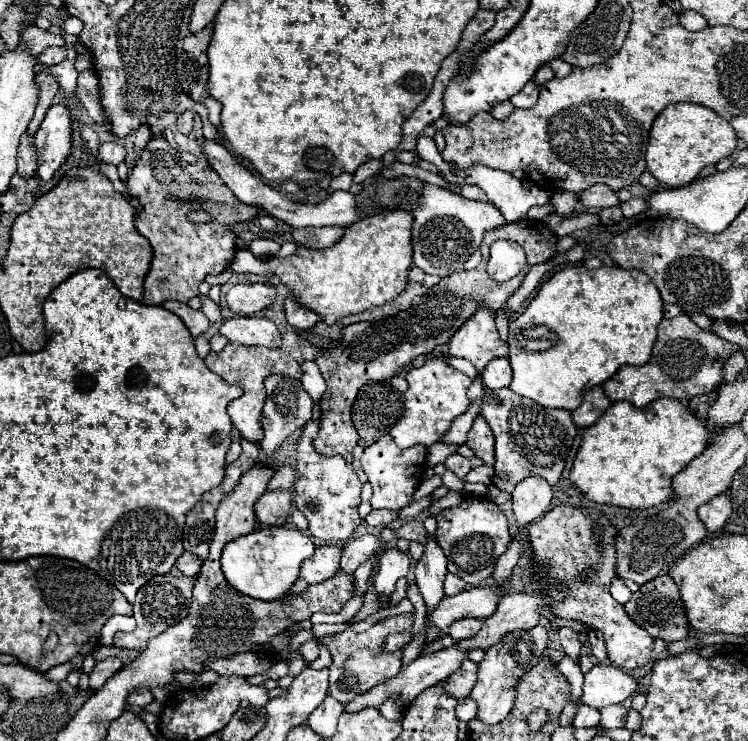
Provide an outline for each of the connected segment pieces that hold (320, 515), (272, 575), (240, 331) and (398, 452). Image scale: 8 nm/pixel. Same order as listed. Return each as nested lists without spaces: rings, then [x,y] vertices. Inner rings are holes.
[[[310,420],[298,438],[296,446],[296,470],[300,476],[296,478],[296,508],[308,518],[308,530],[312,536],[322,542],[342,542],[352,536],[356,526],[362,522],[358,516],[360,506],[360,490],[362,484],[354,472],[354,468],[342,456],[324,456],[314,450],[314,436],[318,432],[318,420]]]
[[[264,526],[246,536],[228,542],[222,550],[222,572],[226,580],[246,596],[258,600],[284,598],[292,584],[298,580],[302,560],[312,556],[314,542],[300,530],[288,530],[278,526]]]
[[[232,316],[220,326],[220,334],[232,344],[240,346],[266,346],[280,348],[280,332],[268,318],[258,316]]]
[[[386,434],[380,440],[376,440],[372,446],[368,446],[360,458],[362,462],[362,470],[368,476],[368,482],[372,484],[372,508],[380,508],[380,510],[392,510],[398,512],[402,506],[412,502],[412,496],[422,480],[424,474],[424,464],[426,464],[426,446],[416,444],[412,448],[398,448],[394,444],[394,440]]]

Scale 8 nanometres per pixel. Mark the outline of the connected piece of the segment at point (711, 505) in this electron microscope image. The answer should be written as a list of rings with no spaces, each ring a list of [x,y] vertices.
[[[720,494],[698,508],[698,518],[702,520],[708,532],[720,532],[730,514],[732,514],[732,504],[726,494]]]

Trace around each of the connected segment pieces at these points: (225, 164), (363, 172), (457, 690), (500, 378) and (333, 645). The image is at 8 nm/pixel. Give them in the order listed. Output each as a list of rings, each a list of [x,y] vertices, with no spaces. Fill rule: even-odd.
[[[202,140],[202,152],[208,160],[208,164],[214,168],[214,172],[224,180],[224,184],[236,194],[236,198],[244,204],[252,204],[262,208],[264,212],[268,212],[270,216],[294,226],[294,228],[306,228],[306,226],[348,226],[352,222],[362,220],[368,214],[376,214],[380,212],[380,204],[376,204],[372,200],[372,204],[368,204],[368,208],[360,208],[356,202],[356,194],[352,192],[344,192],[344,190],[336,190],[332,192],[326,200],[322,200],[320,204],[300,204],[300,202],[292,202],[288,200],[284,194],[280,194],[280,190],[264,184],[262,180],[258,180],[258,176],[254,176],[248,168],[240,166],[238,160],[218,142],[214,140]]]
[[[370,160],[362,164],[354,174],[354,182],[359,184],[378,174],[382,169],[381,160]]]
[[[462,662],[458,672],[448,676],[448,680],[444,680],[440,686],[454,698],[466,698],[476,682],[476,672],[478,672],[476,662]]]
[[[496,358],[496,360],[492,360],[486,366],[486,370],[482,374],[482,380],[492,390],[498,390],[498,388],[508,386],[510,380],[512,380],[512,368],[510,368],[508,358]]]
[[[400,614],[400,616],[392,616],[386,618],[380,624],[374,624],[370,630],[356,634],[352,630],[344,630],[340,634],[326,634],[324,638],[320,638],[328,648],[330,654],[334,658],[332,666],[330,666],[330,688],[328,694],[332,698],[336,698],[342,704],[352,702],[356,696],[372,690],[376,684],[382,684],[384,680],[396,676],[400,672],[400,658],[402,652],[394,652],[394,654],[384,654],[380,652],[380,644],[384,640],[384,636],[388,636],[390,632],[398,632],[398,630],[408,630],[414,624],[414,614]]]

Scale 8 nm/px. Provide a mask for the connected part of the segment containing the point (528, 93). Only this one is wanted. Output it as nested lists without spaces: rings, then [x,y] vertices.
[[[530,80],[528,84],[524,84],[524,88],[520,90],[520,94],[516,94],[512,98],[512,104],[516,108],[530,108],[538,100],[538,90],[540,90],[540,86],[534,80]]]

